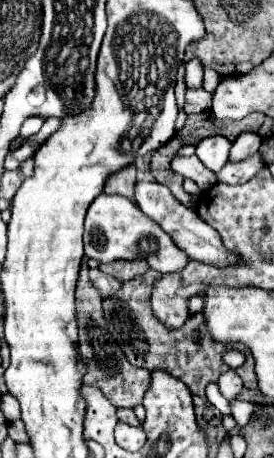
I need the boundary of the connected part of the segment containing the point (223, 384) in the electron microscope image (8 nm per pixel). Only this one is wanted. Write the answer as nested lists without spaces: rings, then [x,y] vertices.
[[[227,371],[227,373],[223,373],[223,375],[219,377],[217,385],[219,385],[221,395],[223,395],[225,399],[229,399],[229,401],[235,399],[235,397],[239,395],[239,391],[243,389],[243,381],[239,379],[239,375],[235,375],[235,371]]]

